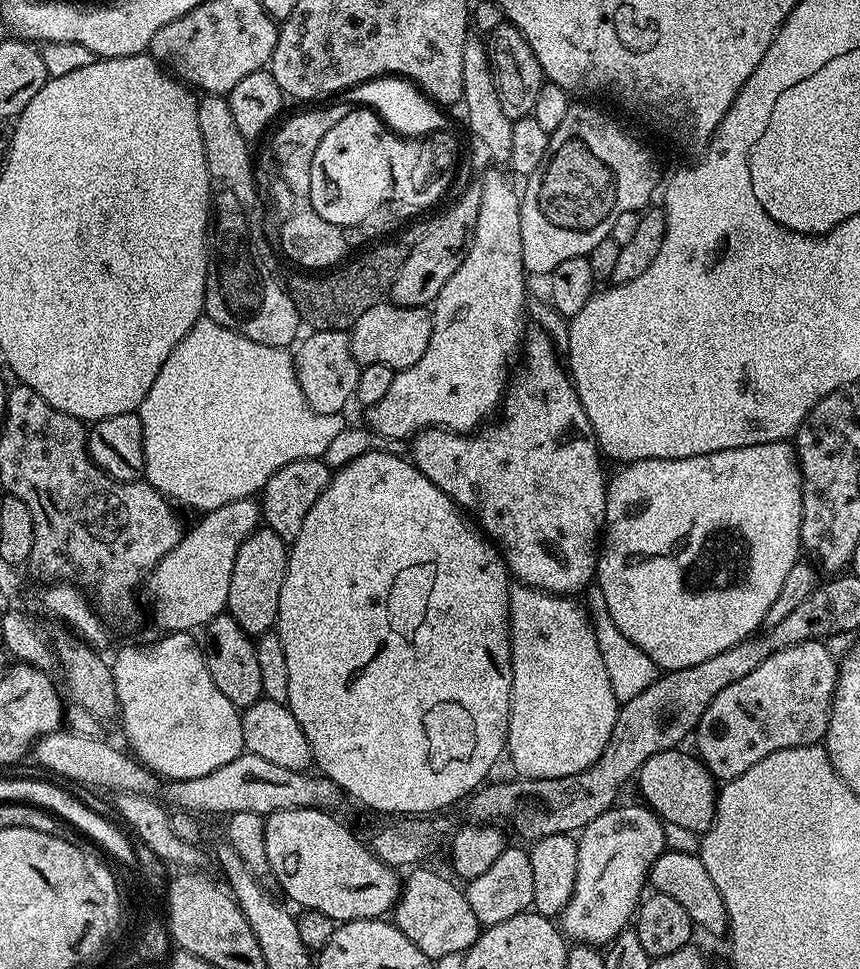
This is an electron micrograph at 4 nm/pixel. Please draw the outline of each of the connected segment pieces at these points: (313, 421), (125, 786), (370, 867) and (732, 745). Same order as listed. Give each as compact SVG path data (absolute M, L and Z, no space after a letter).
M207 318L196 320L194 326L186 334L186 338L182 338L182 342L178 342L178 346L174 346L170 358L166 358L166 362L162 362L162 370L158 370L158 378L154 378L154 386L150 386L146 398L140 404L138 415L142 422L142 434L144 435L143 479L153 488L157 488L163 496L167 496L173 505L179 506L181 509L183 509L182 507L193 508L196 514L212 512L218 506L226 506L226 502L247 500L263 493L266 482L270 482L270 478L274 474L278 474L278 470L282 470L282 466L299 460L314 460L323 457L330 442L337 434L342 434L342 430L346 426L343 415L318 414L310 406L310 402L306 402L306 394L302 394L302 386L298 386L296 362L293 353L288 348L275 348L266 346L262 342L254 342L250 338Z
M71 730L52 732L36 741L34 757L53 777L61 781L73 780L76 784L89 784L92 788L109 788L112 794L133 792L142 796L155 797L157 777L143 763L119 752L112 744L107 744L104 738L94 736L77 736Z
M291 808L290 810L278 810L271 812L269 816L264 817L264 825L266 826L266 858L270 862L271 879L276 879L276 884L293 900L296 904L301 904L301 909L317 912L318 914L326 914L326 918L330 918L334 922L343 922L346 920L374 920L384 918L395 909L396 901L400 899L400 889L402 887L401 877L398 875L397 869L391 868L388 864L383 864L367 843L364 844L343 824L340 820L335 820L331 811L323 808Z
M807 640L778 650L770 654L770 658L762 662L762 666L750 670L746 678L726 686L726 690L718 690L718 698L714 698L714 702L706 706L706 714L702 714L694 733L695 751L717 781L727 782L746 774L746 770L750 770L754 762L762 762L766 754L807 744L820 744L823 741L828 733L838 671L837 657L832 657L831 650L824 644L827 643Z

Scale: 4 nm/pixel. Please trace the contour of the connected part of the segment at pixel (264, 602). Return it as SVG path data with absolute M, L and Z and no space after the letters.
M258 526L248 535L246 542L238 546L238 556L234 558L234 570L230 574L226 612L248 636L255 638L276 628L278 598L282 594L282 582L286 578L289 551L286 541L278 538L278 534L266 526Z

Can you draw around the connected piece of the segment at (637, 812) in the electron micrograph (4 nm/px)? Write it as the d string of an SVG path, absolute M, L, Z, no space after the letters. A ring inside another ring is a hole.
M643 803L613 806L594 822L584 827L578 840L578 874L574 878L574 890L570 902L566 902L563 912L558 917L559 927L565 937L576 944L608 946L620 932L633 923L636 909L646 892L648 875L656 859L666 851L664 844L668 840L666 825L651 808Z

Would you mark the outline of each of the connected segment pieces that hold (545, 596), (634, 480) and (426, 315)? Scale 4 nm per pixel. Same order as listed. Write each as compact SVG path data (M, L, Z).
M517 583L508 594L508 615L510 617L510 635L512 638L512 701L508 715L507 759L512 759L512 768L517 777L526 780L542 778L566 778L570 774L578 774L589 768L606 750L606 742L610 742L610 730L614 730L614 722L618 711L618 702L614 698L614 690L610 690L610 678L606 675L606 666L602 663L602 654L598 651L598 638L594 638L592 621L587 611L576 605L575 599L567 596L555 596L552 592L543 592L541 588L532 588L528 584Z
M779 440L758 446L698 454L694 458L634 460L621 468L624 469L616 477L608 480L602 543L598 548L594 577L606 598L606 606L610 610L610 618L614 618L614 626L618 626L618 630L622 630L622 634L626 634L626 638L630 638L630 642L638 646L638 650L645 652L656 663L657 669L670 672L682 670L686 666L698 666L698 662L706 662L706 658L714 658L714 654L722 654L722 650L730 650L730 646L749 639L763 625L766 610L770 610L790 570L802 556L802 474L800 464L796 461L795 447Z
M381 302L370 306L362 318L352 323L348 341L357 364L385 364L399 370L414 366L414 362L426 354L431 333L432 314L427 307L407 308L401 304Z

